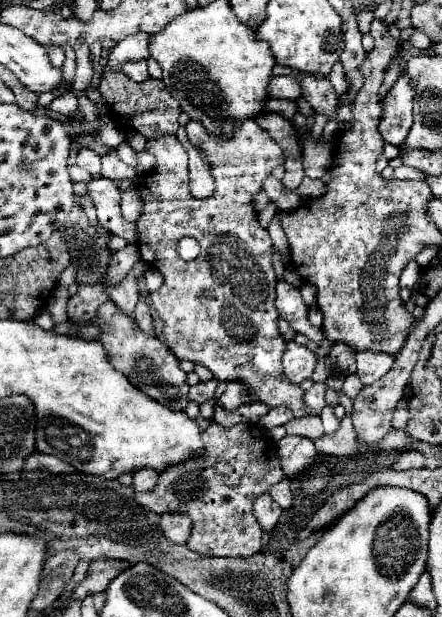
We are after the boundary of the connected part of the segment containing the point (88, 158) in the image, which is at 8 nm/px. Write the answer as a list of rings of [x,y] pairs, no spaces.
[[[80,149],[76,163],[78,163],[78,167],[86,169],[86,171],[92,173],[92,175],[100,171],[100,157],[98,157],[96,153],[92,153],[90,149]]]

